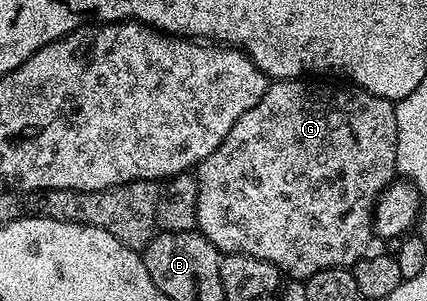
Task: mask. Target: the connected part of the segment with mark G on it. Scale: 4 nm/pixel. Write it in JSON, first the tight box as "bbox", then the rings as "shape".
{"bbox":[194,79,398,279],"shape":[[[276,79],[268,86],[262,99],[234,127],[230,127],[230,135],[218,143],[218,147],[205,161],[201,161],[194,170],[198,187],[198,207],[196,208],[196,229],[221,254],[241,253],[254,255],[254,259],[266,259],[266,263],[274,263],[281,274],[292,279],[306,279],[323,269],[342,269],[351,267],[369,252],[368,244],[374,240],[373,209],[381,193],[397,176],[396,152],[398,151],[398,119],[396,106],[384,97],[374,95],[370,91],[353,87],[348,83],[327,85],[327,80],[308,81],[312,79]]]}

